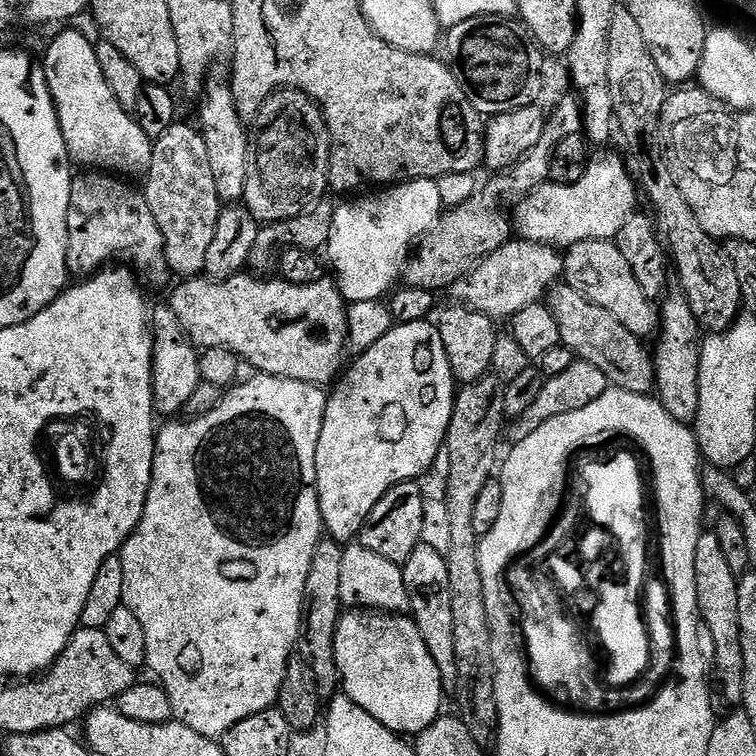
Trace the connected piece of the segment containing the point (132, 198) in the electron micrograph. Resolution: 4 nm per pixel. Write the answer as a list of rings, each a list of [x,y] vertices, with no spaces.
[[[84,170],[81,173],[81,176],[80,173],[73,175],[70,190],[69,273],[76,278],[88,278],[113,262],[123,262],[152,284],[160,284],[169,278],[163,232],[143,191],[132,185],[135,183],[103,170]]]

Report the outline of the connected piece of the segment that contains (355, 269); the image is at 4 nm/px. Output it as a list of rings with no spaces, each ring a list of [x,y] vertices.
[[[405,180],[383,190],[376,190],[373,196],[352,200],[335,209],[332,214],[332,229],[326,245],[326,253],[332,259],[332,268],[340,275],[338,287],[348,304],[384,300],[397,287],[396,279],[405,275],[408,261],[420,239],[436,225],[442,215],[444,203],[438,194],[436,180]]]

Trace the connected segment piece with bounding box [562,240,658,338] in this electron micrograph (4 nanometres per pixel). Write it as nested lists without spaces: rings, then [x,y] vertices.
[[[587,240],[572,245],[563,253],[563,283],[568,284],[578,294],[582,294],[590,302],[602,306],[602,310],[610,310],[630,334],[647,338],[658,328],[658,312],[654,301],[646,298],[646,290],[638,286],[638,278],[634,278],[634,270],[626,262],[622,250],[618,250],[615,242],[610,240]]]

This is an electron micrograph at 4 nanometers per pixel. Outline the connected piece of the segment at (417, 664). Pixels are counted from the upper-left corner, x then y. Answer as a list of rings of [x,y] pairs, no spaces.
[[[371,610],[345,611],[336,627],[334,658],[338,662],[343,695],[362,706],[366,714],[378,718],[378,722],[382,722],[382,726],[390,731],[397,734],[419,734],[441,716],[443,708],[440,707],[446,695],[442,674],[434,658],[430,658],[430,650],[426,650],[426,642],[422,642],[422,634],[418,634],[418,626],[411,615]]]

